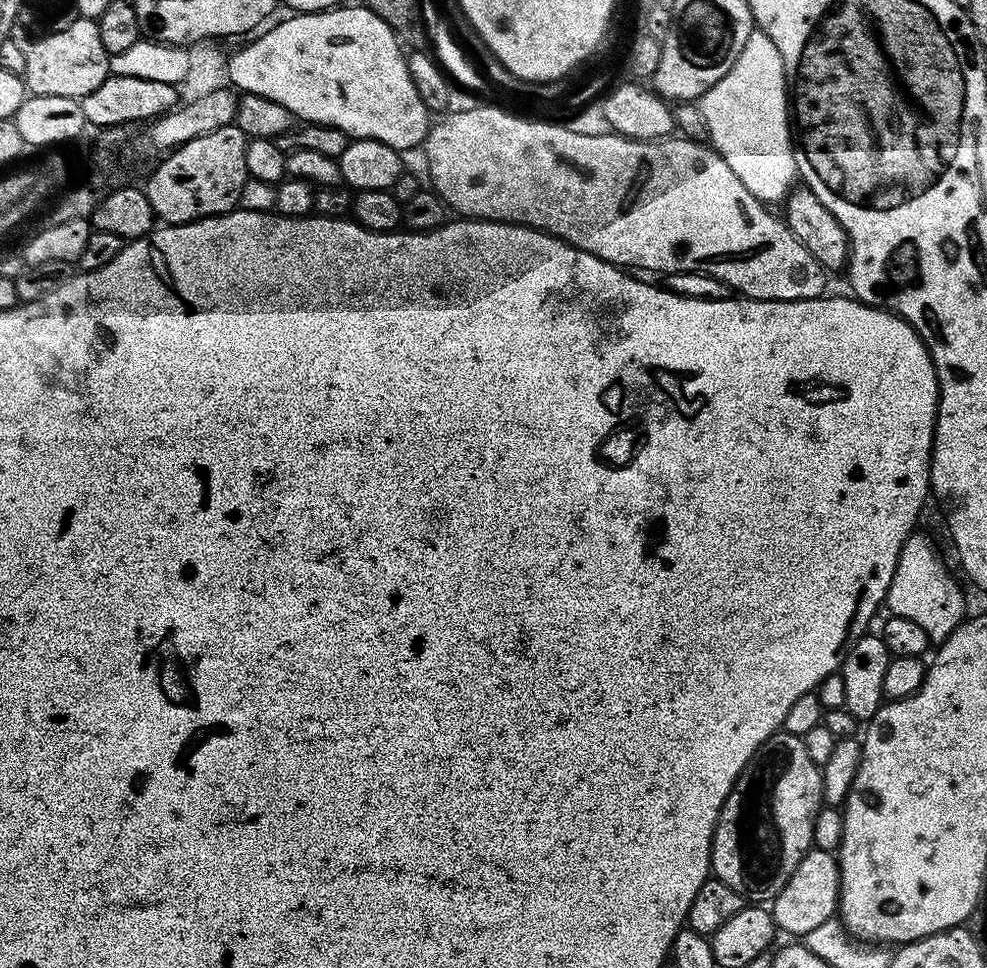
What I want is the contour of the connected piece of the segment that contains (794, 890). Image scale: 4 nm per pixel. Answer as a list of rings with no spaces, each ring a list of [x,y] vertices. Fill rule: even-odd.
[[[813,846],[798,862],[790,882],[782,886],[776,899],[771,901],[772,920],[781,933],[789,932],[789,937],[803,938],[810,930],[818,930],[825,922],[837,915],[840,907],[840,861],[833,853]]]

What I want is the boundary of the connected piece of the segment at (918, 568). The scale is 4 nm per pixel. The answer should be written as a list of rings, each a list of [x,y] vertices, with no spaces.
[[[920,530],[913,531],[906,538],[902,550],[898,554],[898,562],[894,566],[894,578],[890,578],[890,590],[886,601],[887,611],[893,616],[910,618],[910,622],[918,622],[922,630],[926,630],[929,641],[933,645],[943,644],[961,622],[966,619],[964,612],[964,592],[958,581],[952,577],[946,561],[940,557],[936,544]]]

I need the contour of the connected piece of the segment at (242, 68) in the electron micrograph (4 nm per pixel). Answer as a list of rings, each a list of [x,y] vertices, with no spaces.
[[[338,6],[288,17],[274,25],[261,40],[227,57],[228,79],[233,89],[265,96],[286,107],[303,123],[333,125],[351,139],[385,142],[399,152],[417,149],[423,143],[430,127],[429,110],[410,78],[407,55],[402,52],[397,33],[377,11],[362,6]]]

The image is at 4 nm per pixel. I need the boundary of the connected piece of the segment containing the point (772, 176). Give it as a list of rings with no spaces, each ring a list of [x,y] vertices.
[[[754,30],[750,34],[746,46],[742,46],[742,54],[738,54],[738,62],[730,66],[724,80],[718,81],[705,96],[700,97],[698,105],[708,127],[707,139],[722,159],[731,161],[732,152],[748,152],[756,148],[756,161],[753,164],[732,164],[734,174],[738,174],[742,186],[746,186],[746,190],[750,190],[750,194],[754,194],[754,198],[761,202],[783,201],[798,180],[796,159],[792,153],[794,136],[790,131],[790,93],[784,79],[782,54],[778,54],[778,46],[770,42],[765,32]]]

